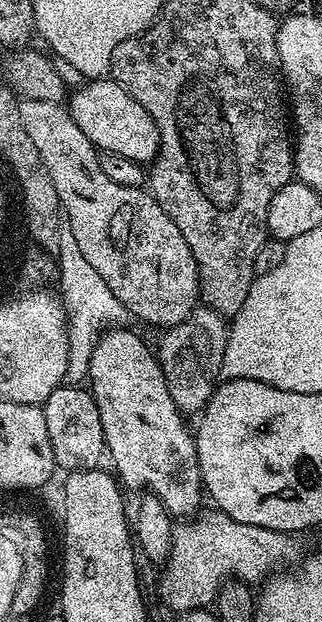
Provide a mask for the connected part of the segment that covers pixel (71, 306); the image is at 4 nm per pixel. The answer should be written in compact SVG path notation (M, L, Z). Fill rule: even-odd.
M63 228L61 231L61 247L57 254L59 260L59 289L63 308L67 311L67 342L69 343L69 359L65 367L64 382L78 386L88 380L87 365L95 350L101 334L108 327L118 326L128 320L129 314L121 300L109 291L109 283L97 275L97 270L81 255L81 247L77 247L77 239L73 239L73 231Z

